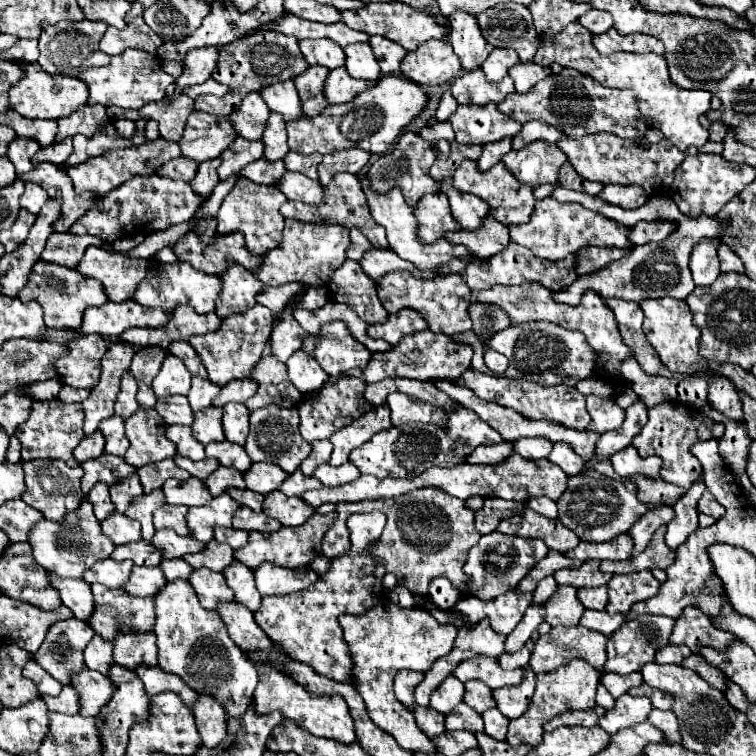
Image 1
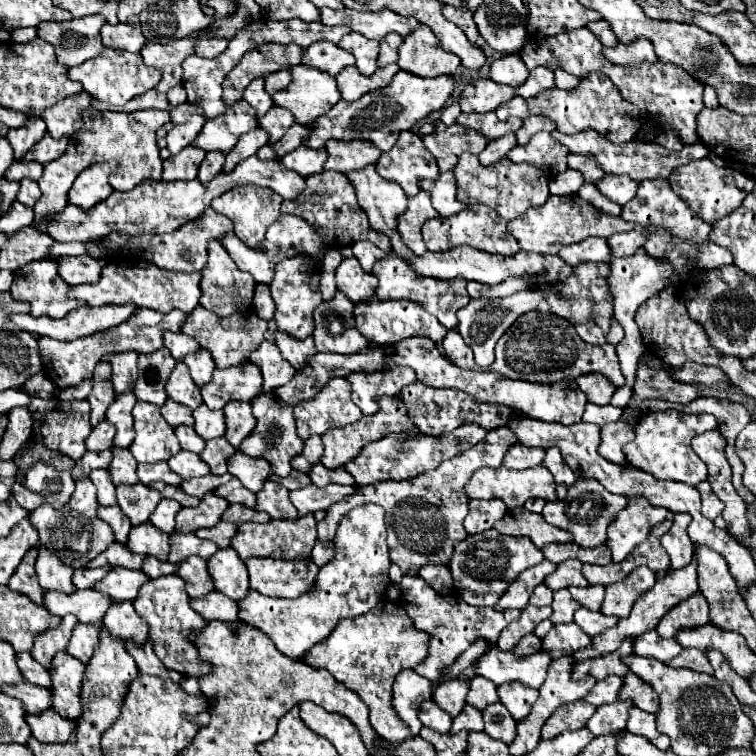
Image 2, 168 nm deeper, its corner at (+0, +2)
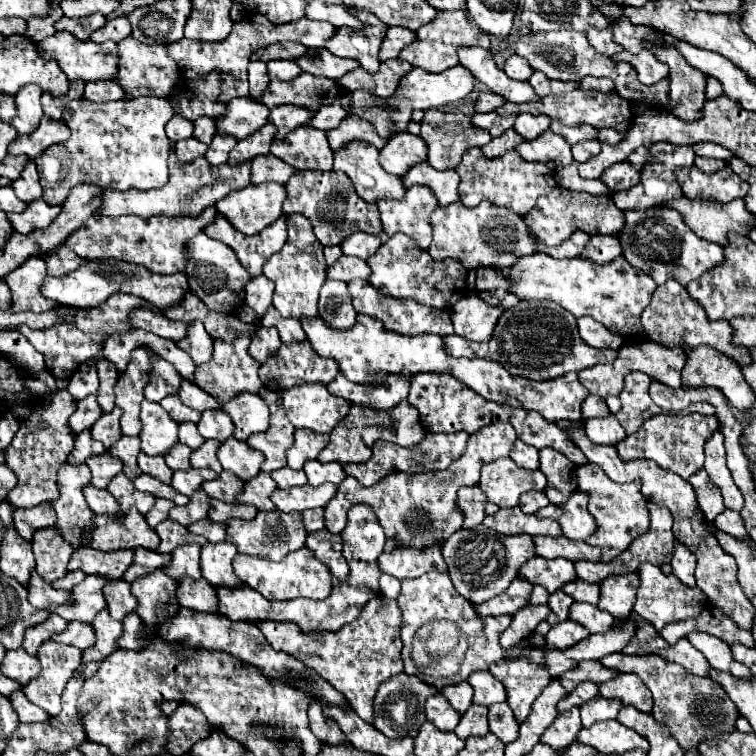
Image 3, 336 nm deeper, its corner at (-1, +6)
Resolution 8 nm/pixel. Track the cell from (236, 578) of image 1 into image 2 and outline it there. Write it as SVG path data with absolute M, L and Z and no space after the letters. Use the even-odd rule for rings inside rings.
M232 547L218 549L206 563L216 591L230 599L242 599L248 595L248 571L244 571L244 561L238 559Z

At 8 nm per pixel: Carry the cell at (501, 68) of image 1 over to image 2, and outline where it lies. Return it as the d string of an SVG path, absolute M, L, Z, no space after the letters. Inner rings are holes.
M506 55L502 59L496 59L490 67L490 79L502 85L520 87L522 81L526 81L528 69L520 55Z

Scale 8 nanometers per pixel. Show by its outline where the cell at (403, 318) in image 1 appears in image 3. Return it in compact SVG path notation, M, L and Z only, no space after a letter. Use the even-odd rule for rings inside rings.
M353 279L349 283L349 293L353 297L353 307L357 313L369 315L381 323L385 323L385 329L395 331L399 335L421 335L421 333L433 333L433 335L453 335L453 323L451 317L445 309L435 309L421 305L413 299L393 299L387 295L381 295L375 291L375 287L369 281L363 279Z

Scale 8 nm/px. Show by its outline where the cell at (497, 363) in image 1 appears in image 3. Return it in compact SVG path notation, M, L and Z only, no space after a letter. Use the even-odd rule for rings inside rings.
M469 293L461 297L451 311L451 321L457 335L463 335L465 339L487 343L493 337L493 327L497 325L497 319L501 317L503 307L489 307L481 297L475 293Z

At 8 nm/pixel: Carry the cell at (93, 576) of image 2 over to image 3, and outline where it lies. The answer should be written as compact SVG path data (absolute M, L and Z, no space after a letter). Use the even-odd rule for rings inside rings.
M69 571L65 577L57 579L57 583L51 583L55 589L65 589L65 591L71 591L77 583L81 583L87 575L83 571Z

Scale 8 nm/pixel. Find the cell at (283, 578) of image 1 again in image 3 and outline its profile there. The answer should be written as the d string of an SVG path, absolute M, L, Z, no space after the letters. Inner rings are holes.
M307 547L289 553L279 563L273 563L269 559L253 559L249 555L237 555L233 559L233 569L245 585L259 591L269 601L271 599L273 601L289 601L289 599L297 599L297 597L325 599L325 597L329 597L331 587L333 587L333 575L329 575L329 569L325 569L323 563Z

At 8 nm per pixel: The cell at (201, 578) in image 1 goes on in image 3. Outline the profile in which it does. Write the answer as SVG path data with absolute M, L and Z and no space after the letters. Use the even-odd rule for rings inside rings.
M193 543L193 545L185 545L185 547L177 547L171 553L171 561L165 565L165 573L173 579L183 579L183 577L191 577L191 579L201 579L201 567L199 567L199 553L201 553L201 545Z

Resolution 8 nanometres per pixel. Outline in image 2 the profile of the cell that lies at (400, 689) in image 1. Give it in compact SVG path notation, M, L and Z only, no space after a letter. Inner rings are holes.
M404 669L396 681L394 681L394 693L392 693L392 707L396 715L406 723L412 735L418 735L422 723L418 719L418 709L422 701L432 699L434 683L420 677L412 669Z

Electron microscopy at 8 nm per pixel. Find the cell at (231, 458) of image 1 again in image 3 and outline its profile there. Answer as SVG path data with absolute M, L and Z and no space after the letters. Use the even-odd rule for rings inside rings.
M207 439L201 449L195 449L195 451L193 451L193 455L191 455L191 465L193 465L195 469L209 467L209 469L213 469L215 473L221 473L223 467L221 467L221 463L217 461L217 449L219 449L219 445L221 445L221 443L219 443L217 439Z

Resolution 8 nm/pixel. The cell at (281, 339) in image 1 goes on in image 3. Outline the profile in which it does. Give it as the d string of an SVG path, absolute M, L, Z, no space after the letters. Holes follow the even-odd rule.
M287 215L287 243L285 247L275 253L263 267L263 273L275 281L273 293L273 307L281 313L281 317L317 317L317 299L319 289L325 283L325 259L323 247L317 243L309 219L303 215Z

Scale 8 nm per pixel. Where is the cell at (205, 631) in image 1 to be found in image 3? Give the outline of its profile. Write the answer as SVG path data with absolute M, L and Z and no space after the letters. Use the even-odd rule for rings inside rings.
M155 571L131 583L131 593L137 599L135 611L151 629L167 623L181 609L177 603L177 587L179 581L171 579L163 571Z

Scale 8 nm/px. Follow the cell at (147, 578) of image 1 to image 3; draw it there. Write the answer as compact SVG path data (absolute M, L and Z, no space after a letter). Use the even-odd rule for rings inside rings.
M89 575L83 579L77 587L73 587L73 605L71 607L51 607L51 613L61 615L67 621L83 621L91 623L95 615L103 609L107 609L107 599L105 599L105 585L111 583L111 579L105 579L103 575Z

